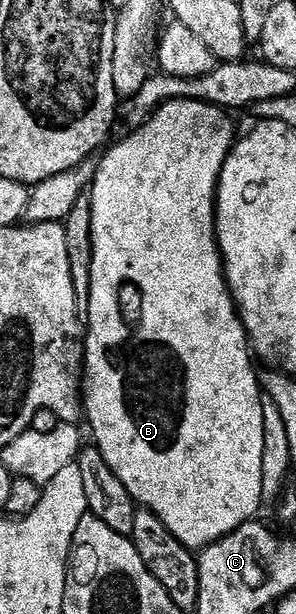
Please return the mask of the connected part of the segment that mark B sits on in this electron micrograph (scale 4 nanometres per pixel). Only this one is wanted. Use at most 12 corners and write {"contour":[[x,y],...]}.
{"contour":[[165,101],[99,157],[94,448],[192,551],[265,501],[217,236],[237,133]]}

